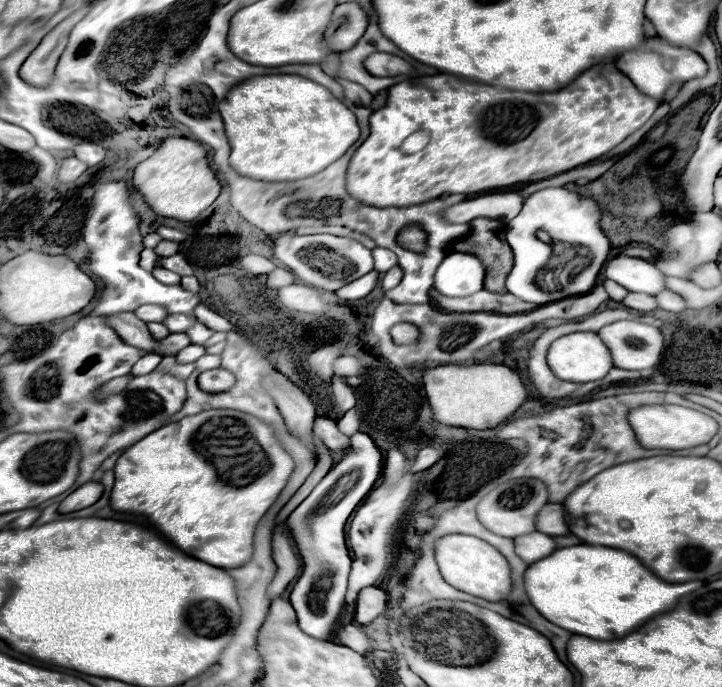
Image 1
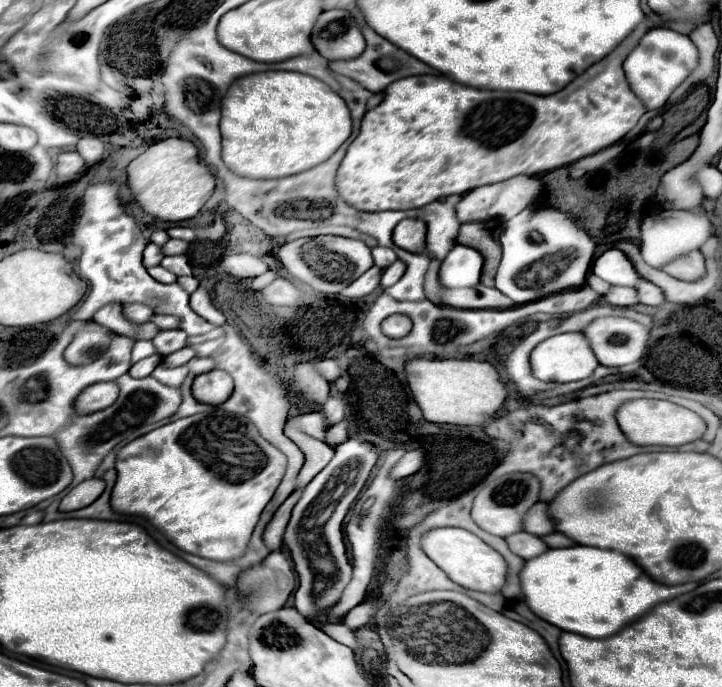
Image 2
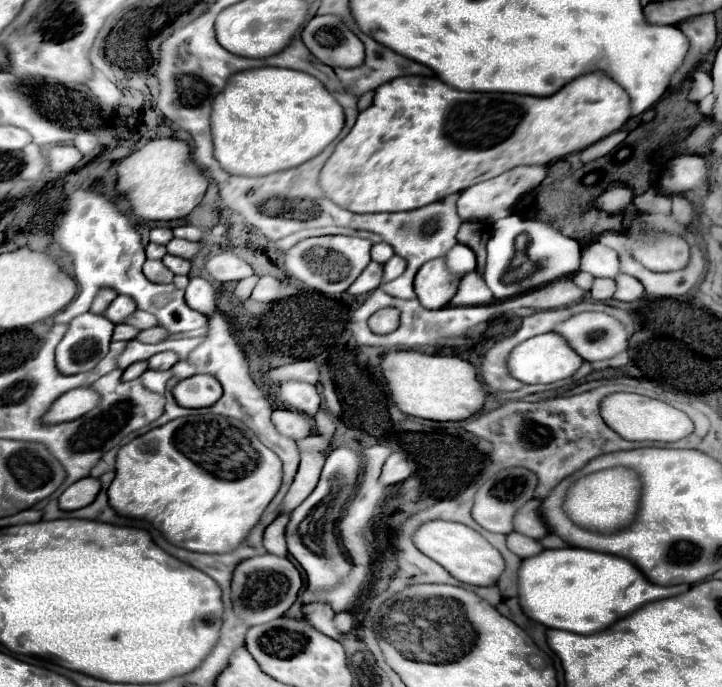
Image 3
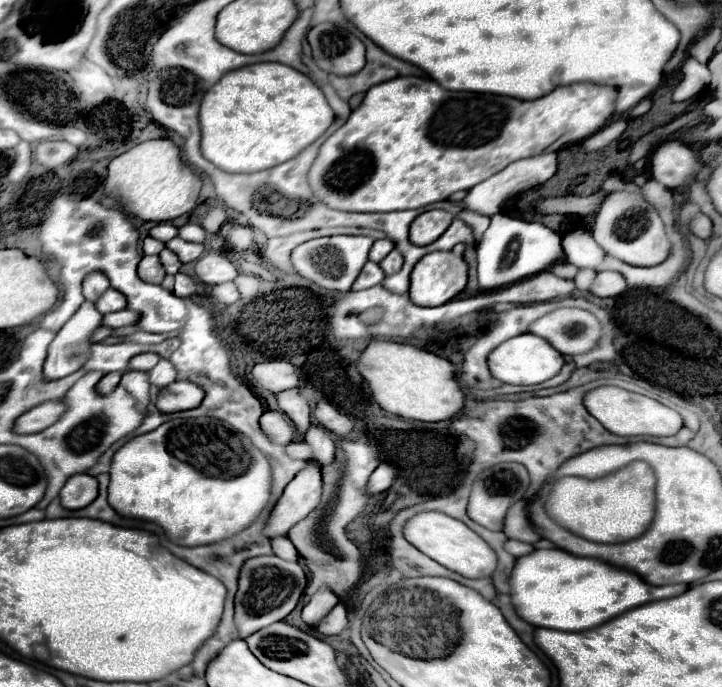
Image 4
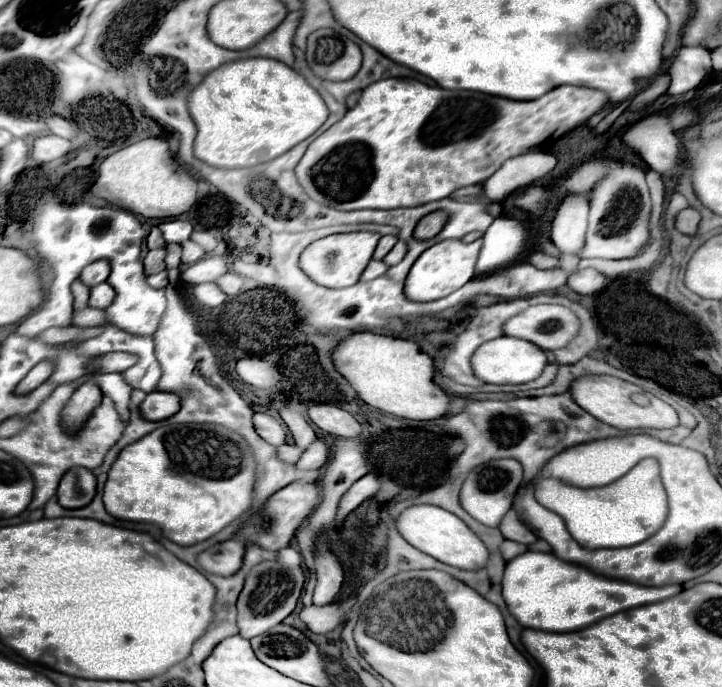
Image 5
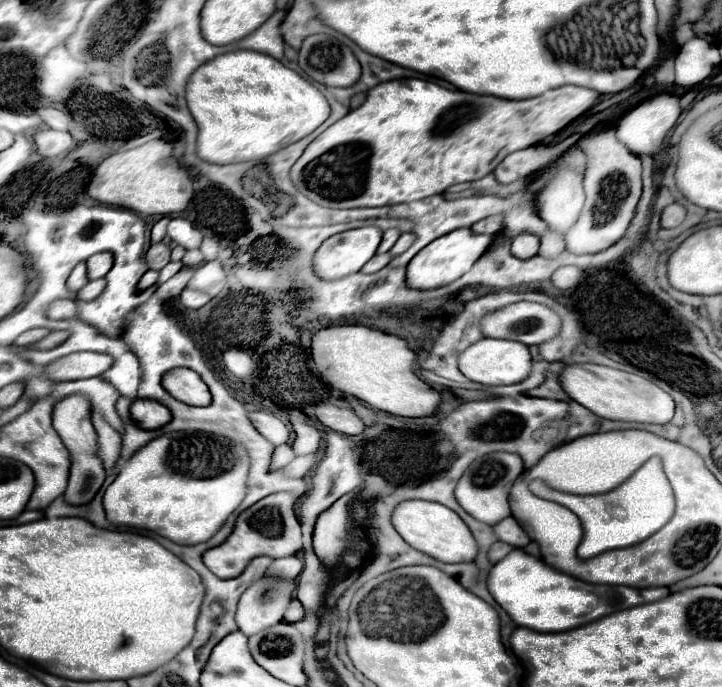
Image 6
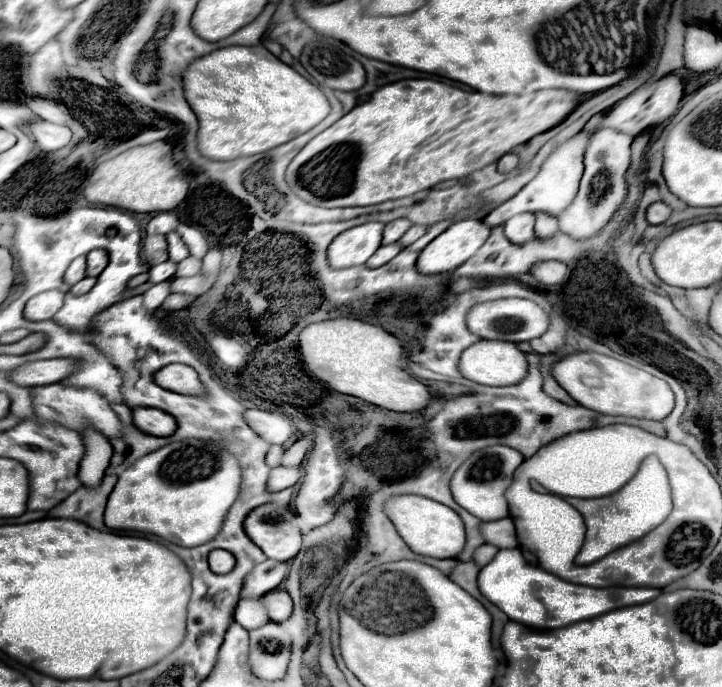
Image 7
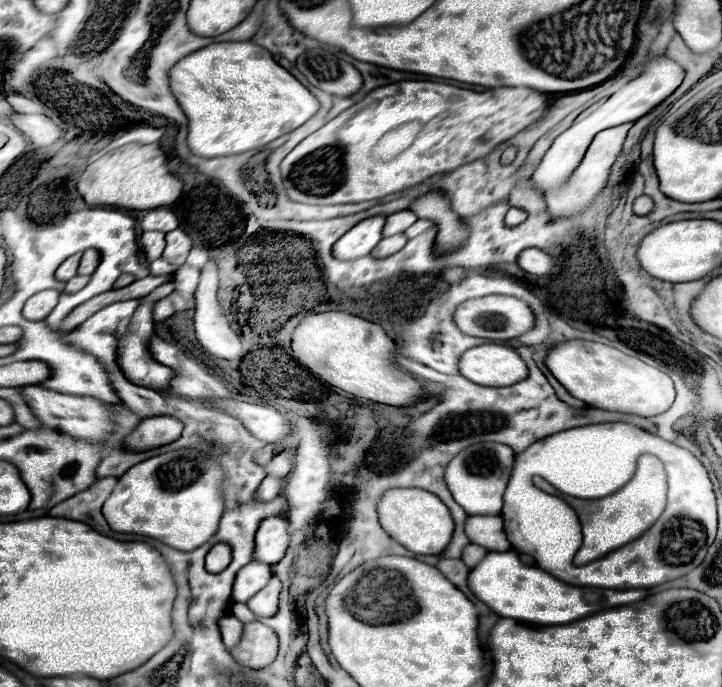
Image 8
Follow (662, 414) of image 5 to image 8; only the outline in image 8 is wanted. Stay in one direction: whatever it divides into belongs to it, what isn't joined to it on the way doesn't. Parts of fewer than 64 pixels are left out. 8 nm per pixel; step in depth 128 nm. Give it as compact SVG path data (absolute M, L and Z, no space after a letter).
M584 340L562 342L550 350L546 366L574 398L592 408L650 418L666 412L674 402L674 384L668 374L606 344Z

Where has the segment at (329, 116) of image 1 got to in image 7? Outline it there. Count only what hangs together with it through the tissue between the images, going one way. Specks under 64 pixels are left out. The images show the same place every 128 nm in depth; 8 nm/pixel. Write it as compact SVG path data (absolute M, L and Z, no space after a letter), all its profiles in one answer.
M228 46L194 60L184 72L184 96L198 118L198 150L210 160L268 152L320 124L330 104L324 92L266 48Z

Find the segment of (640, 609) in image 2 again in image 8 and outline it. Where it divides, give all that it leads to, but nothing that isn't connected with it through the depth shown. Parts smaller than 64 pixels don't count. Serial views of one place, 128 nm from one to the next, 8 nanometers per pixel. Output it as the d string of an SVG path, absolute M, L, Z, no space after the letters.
M508 550L508 552L488 552L486 560L482 560L468 576L468 586L470 590L476 594L478 600L482 600L484 604L488 604L498 616L504 618L514 618L518 622L524 624L536 624L536 626L552 626L552 624L570 624L578 618L586 618L590 614L608 610L608 608L616 608L616 606L626 606L626 604L634 604L640 602L648 596L648 590L604 590L604 588L578 588L578 586L570 586L566 582L560 582L558 578L550 576L548 572L542 572L536 566L526 566L520 562L518 552L516 550Z

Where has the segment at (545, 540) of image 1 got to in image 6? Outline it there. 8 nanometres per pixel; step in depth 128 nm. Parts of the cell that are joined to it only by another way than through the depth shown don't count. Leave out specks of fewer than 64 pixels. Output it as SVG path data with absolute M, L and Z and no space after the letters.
M496 542L496 544L490 548L490 552L488 552L488 558L490 558L492 562L498 562L498 560L502 560L506 554L510 554L510 550L514 550L510 544Z

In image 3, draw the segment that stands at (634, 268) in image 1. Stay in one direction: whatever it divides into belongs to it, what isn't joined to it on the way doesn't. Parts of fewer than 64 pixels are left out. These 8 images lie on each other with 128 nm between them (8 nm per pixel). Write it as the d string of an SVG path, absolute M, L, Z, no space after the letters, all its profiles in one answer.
M596 242L582 250L580 270L590 272L596 278L616 278L620 274L620 260L612 248Z

